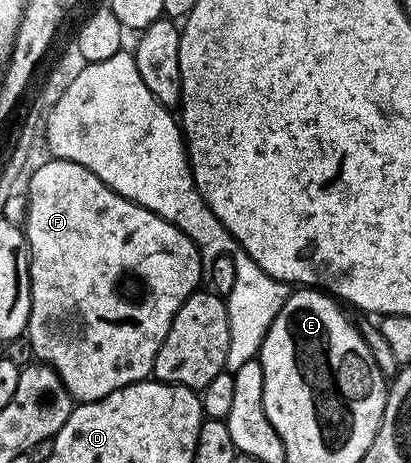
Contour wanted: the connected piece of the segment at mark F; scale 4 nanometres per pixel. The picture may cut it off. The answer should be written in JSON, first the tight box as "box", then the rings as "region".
{"box":[23,159,203,404],"region":[[[46,159],[46,164],[41,164],[29,176],[29,205],[25,208],[23,231],[25,241],[29,243],[29,285],[31,286],[31,314],[27,335],[33,347],[34,357],[42,364],[48,364],[58,374],[63,386],[73,397],[74,401],[90,404],[96,400],[107,398],[117,388],[128,384],[137,384],[152,373],[155,354],[167,338],[171,322],[183,302],[198,291],[200,280],[203,280],[203,257],[198,250],[175,225],[167,222],[159,214],[139,206],[133,200],[120,196],[111,190],[89,168],[79,166],[79,162]]]}

